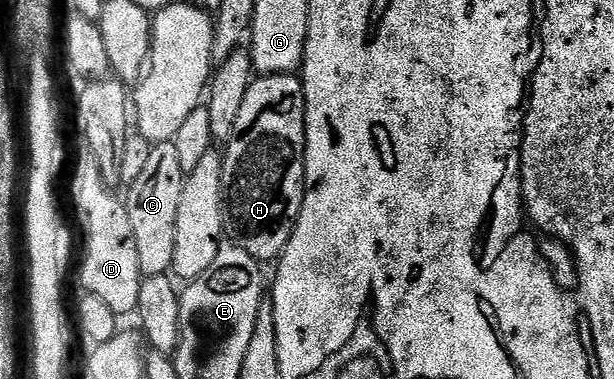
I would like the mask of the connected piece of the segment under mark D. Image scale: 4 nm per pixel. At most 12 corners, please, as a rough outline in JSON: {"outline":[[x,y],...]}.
{"outline":[[91,154],[72,203],[84,230],[80,283],[117,317],[142,276],[127,206]]}

